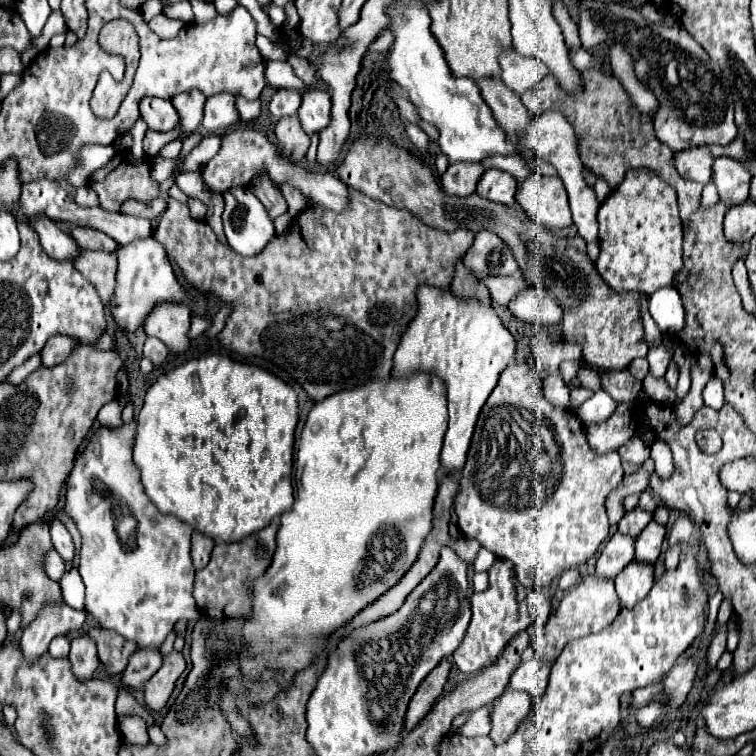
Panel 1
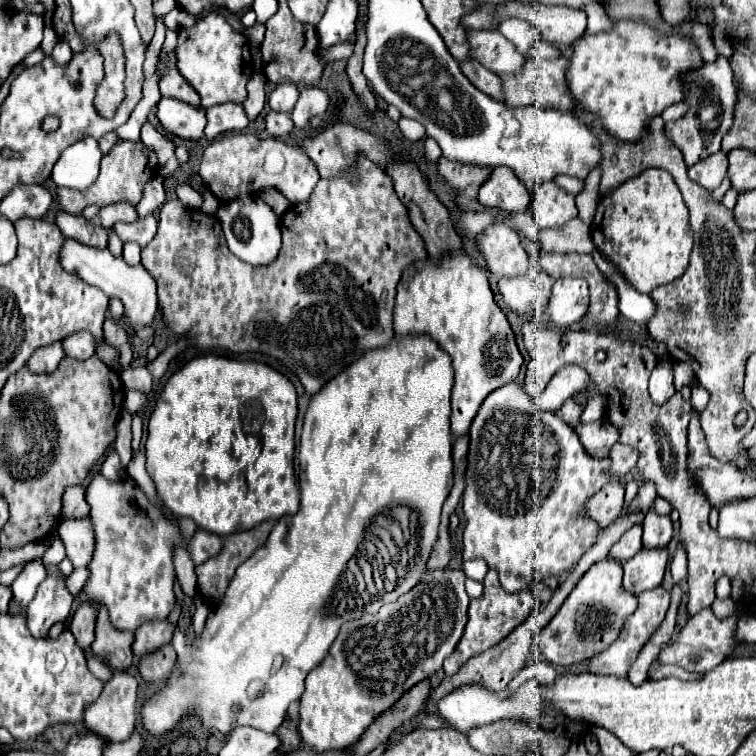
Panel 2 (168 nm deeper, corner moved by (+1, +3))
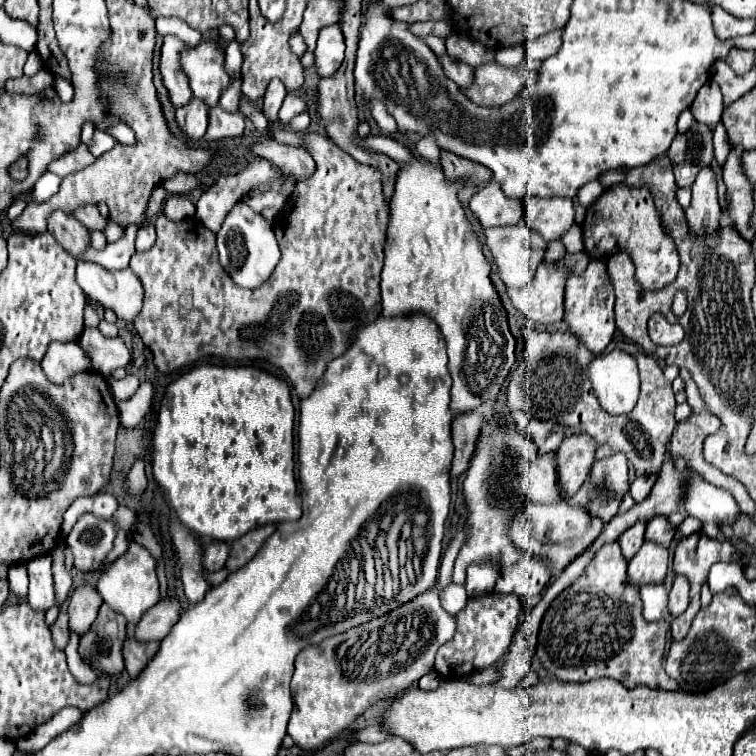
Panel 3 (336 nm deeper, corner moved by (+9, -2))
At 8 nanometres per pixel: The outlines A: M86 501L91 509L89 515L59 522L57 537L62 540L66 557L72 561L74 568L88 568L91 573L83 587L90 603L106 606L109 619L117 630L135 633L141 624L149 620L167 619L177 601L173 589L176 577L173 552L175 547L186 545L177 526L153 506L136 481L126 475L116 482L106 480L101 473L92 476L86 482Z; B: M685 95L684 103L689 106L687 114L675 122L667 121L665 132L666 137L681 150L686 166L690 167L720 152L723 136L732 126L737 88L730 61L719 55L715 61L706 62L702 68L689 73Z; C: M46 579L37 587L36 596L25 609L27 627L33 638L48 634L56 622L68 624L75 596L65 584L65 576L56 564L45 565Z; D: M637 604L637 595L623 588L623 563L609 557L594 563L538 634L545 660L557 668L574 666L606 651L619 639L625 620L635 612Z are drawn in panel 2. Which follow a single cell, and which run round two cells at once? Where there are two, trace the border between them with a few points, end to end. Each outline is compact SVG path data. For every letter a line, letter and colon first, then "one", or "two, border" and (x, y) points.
A: two, border (89, 515), (94, 529), (94, 548), (87, 567)
B: one
C: one
D: one

